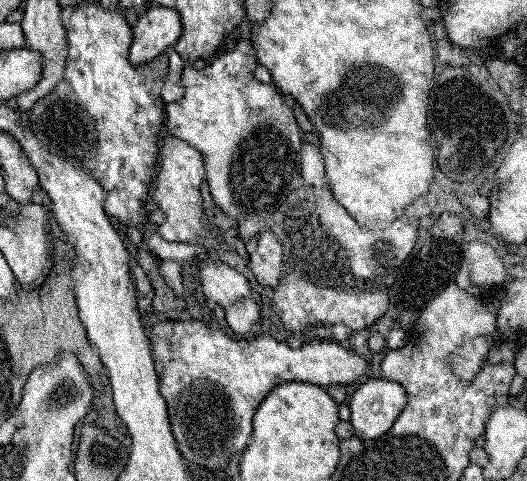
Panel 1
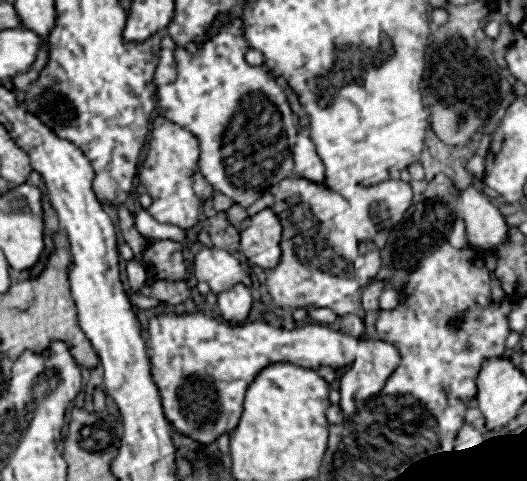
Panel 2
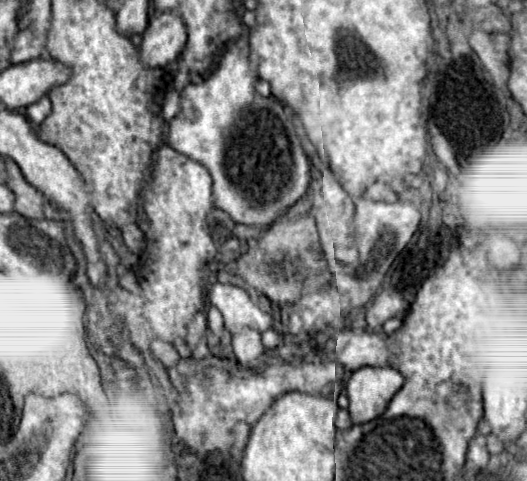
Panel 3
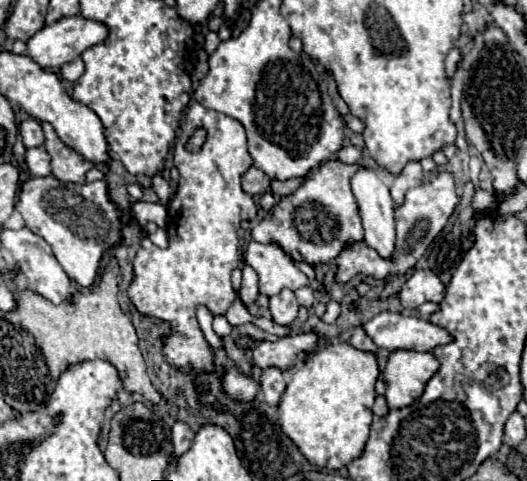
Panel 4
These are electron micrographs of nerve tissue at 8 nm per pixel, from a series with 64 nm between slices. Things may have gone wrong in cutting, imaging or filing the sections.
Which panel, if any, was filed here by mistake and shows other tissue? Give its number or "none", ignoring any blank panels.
none

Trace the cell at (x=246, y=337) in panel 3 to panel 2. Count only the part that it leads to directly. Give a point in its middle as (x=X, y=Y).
(x=235, y=305)

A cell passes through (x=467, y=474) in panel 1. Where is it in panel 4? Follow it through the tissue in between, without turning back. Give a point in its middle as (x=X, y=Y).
(x=515, y=431)

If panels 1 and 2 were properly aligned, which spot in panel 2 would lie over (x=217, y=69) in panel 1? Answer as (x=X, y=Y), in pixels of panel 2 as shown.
(x=209, y=51)

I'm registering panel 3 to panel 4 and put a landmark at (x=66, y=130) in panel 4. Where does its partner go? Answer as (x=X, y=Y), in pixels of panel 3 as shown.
(x=34, y=170)

